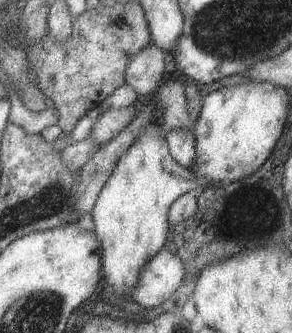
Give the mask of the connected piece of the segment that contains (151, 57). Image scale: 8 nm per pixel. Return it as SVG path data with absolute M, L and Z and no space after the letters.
M147 43L141 50L135 51L126 69L124 70L124 79L137 94L140 96L142 102L147 101L152 92L163 82L161 76L163 76L163 68L165 68L165 54L164 50L159 48L155 43Z

